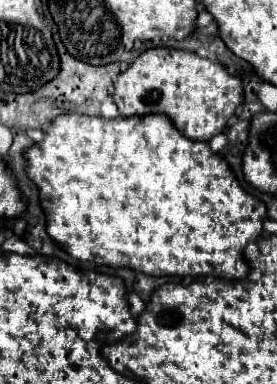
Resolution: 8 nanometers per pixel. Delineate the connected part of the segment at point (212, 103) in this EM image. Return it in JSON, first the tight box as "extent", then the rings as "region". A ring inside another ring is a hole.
{"extent":[114,48,244,142],"region":[[[148,48],[140,54],[126,72],[120,74],[114,84],[114,102],[122,116],[146,116],[146,114],[166,114],[176,124],[176,128],[194,140],[208,142],[212,136],[228,128],[228,120],[236,114],[236,108],[244,104],[242,78],[230,74],[222,64],[214,64],[208,58],[200,58],[194,52],[176,50],[176,48]]]}

